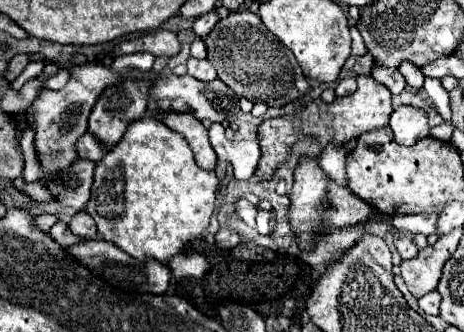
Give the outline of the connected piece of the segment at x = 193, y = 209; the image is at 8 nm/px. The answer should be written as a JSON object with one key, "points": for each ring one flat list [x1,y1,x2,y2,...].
{"points":[[154,117,130,121,124,137,96,163,92,197,86,211,94,217,98,235,138,261,154,257,162,263,208,229,218,191,216,173,198,169,180,133]]}

